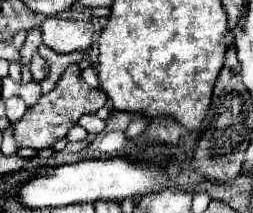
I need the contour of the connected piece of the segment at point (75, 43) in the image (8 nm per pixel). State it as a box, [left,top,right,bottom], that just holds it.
[41,17,93,53]

